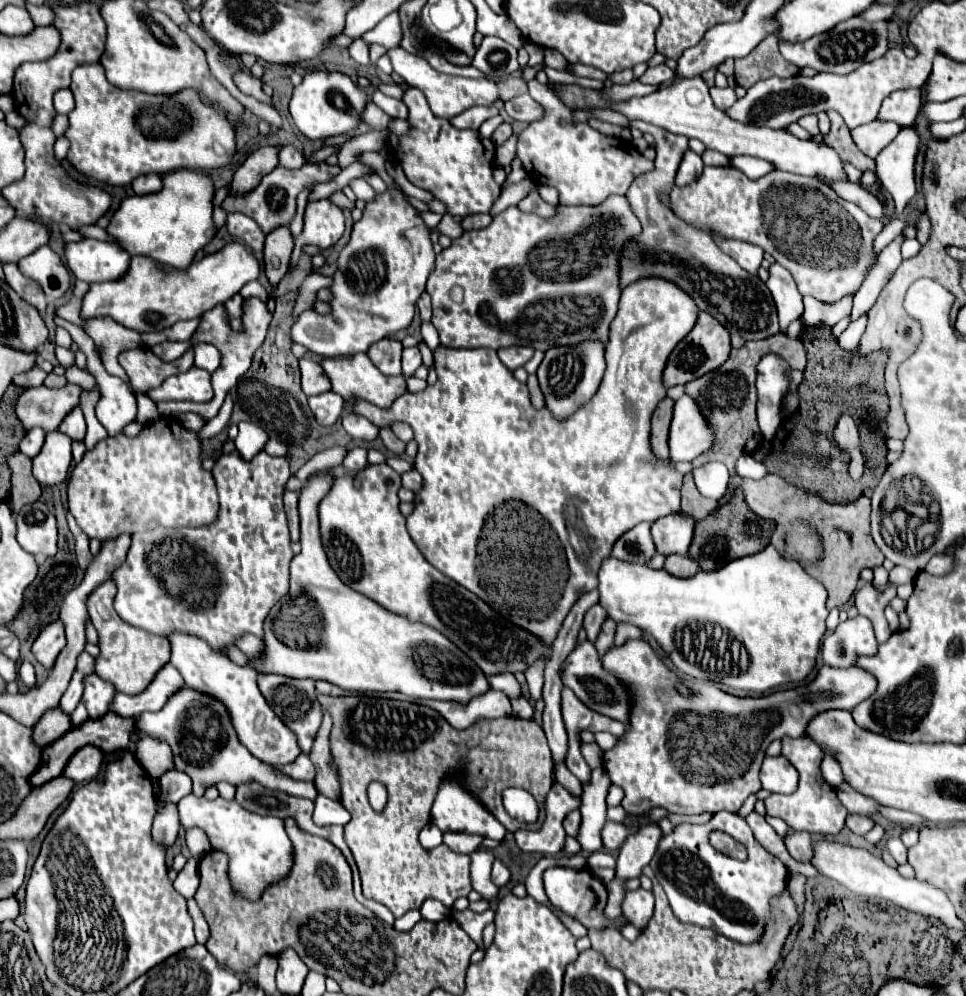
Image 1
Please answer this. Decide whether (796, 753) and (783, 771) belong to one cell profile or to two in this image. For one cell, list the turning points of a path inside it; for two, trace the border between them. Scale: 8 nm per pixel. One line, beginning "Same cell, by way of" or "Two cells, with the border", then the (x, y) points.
Two cells, with the border (771, 793), (790, 795), (798, 789), (798, 771), (787, 758), (781, 755)

